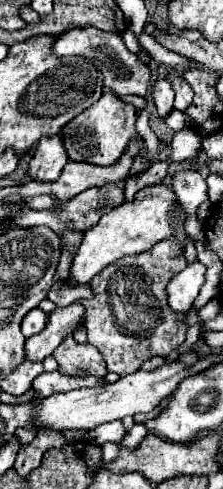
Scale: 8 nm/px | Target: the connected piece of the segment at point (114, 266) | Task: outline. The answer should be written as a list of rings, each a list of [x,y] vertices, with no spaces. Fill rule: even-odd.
[[[168,237],[162,243],[154,245],[150,251],[138,253],[138,255],[126,255],[114,263],[110,263],[108,267],[104,267],[88,285],[92,287],[94,297],[92,299],[78,299],[78,303],[84,307],[84,327],[88,331],[88,343],[94,345],[104,361],[108,371],[122,375],[134,373],[140,369],[140,365],[156,355],[166,357],[172,349],[180,347],[186,339],[186,315],[178,315],[170,309],[168,305],[168,295],[166,295],[166,285],[172,279],[172,275],[176,275],[178,271],[182,271],[186,267],[186,259],[184,259],[184,245],[180,243],[178,237]]]

